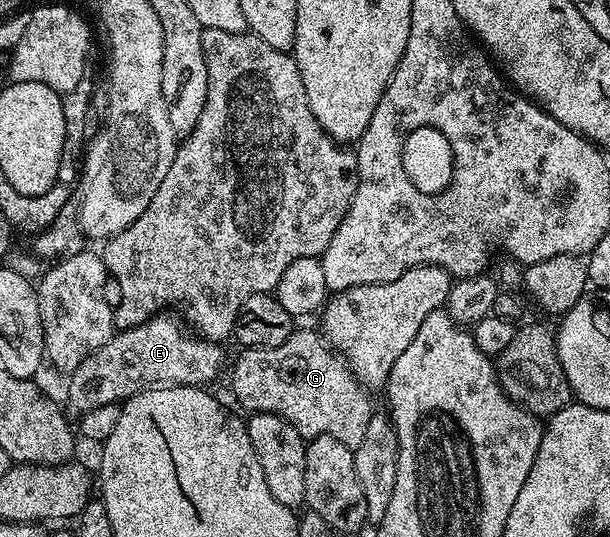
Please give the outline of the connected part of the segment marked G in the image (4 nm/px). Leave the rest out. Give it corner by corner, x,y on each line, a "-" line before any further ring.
297,327
282,342
282,346
269,348
244,348
232,368
232,392
236,400
245,408
245,413
265,412
286,418
294,430
298,430
305,438
314,436
333,436
342,442
342,446
356,449
365,437
366,426
369,425
374,407
369,389
361,384
360,379
348,367
347,360
338,352
328,347
319,331
311,332
308,328

